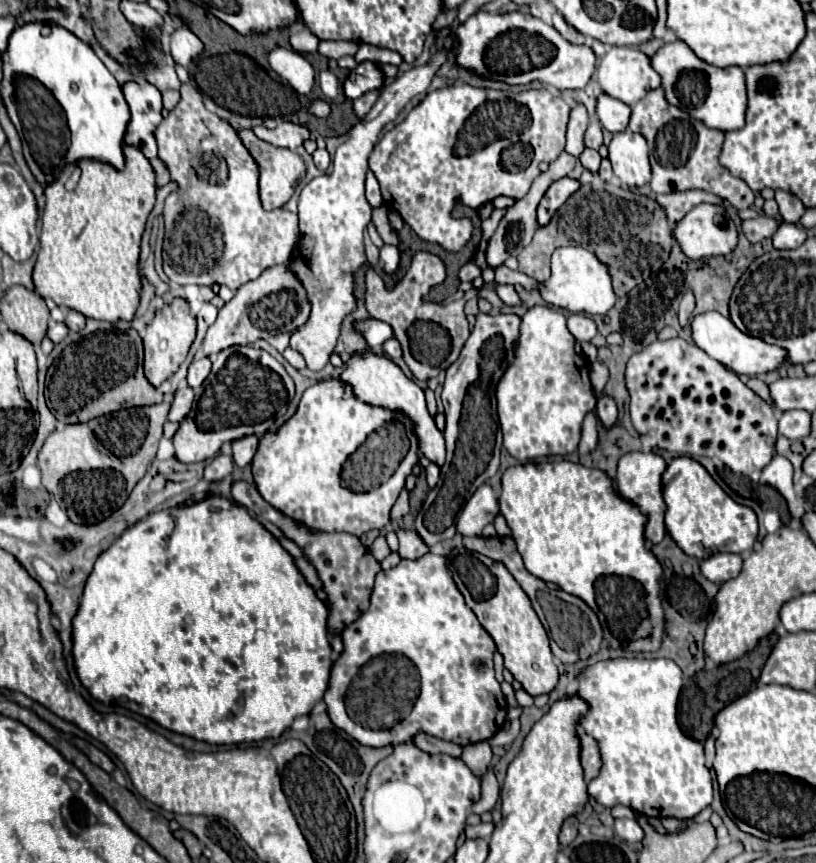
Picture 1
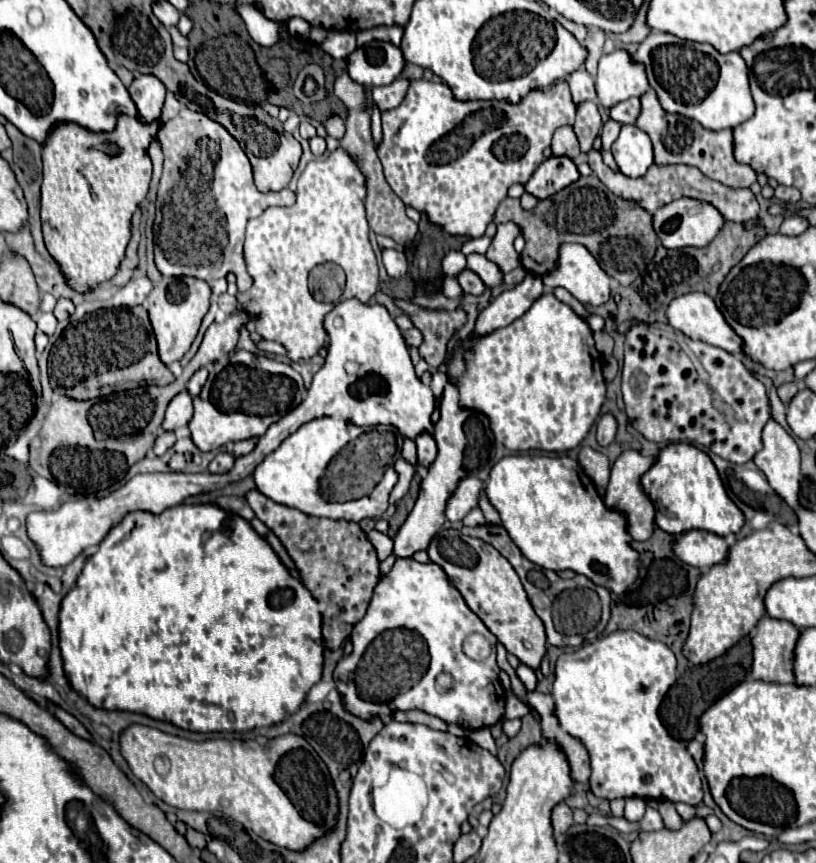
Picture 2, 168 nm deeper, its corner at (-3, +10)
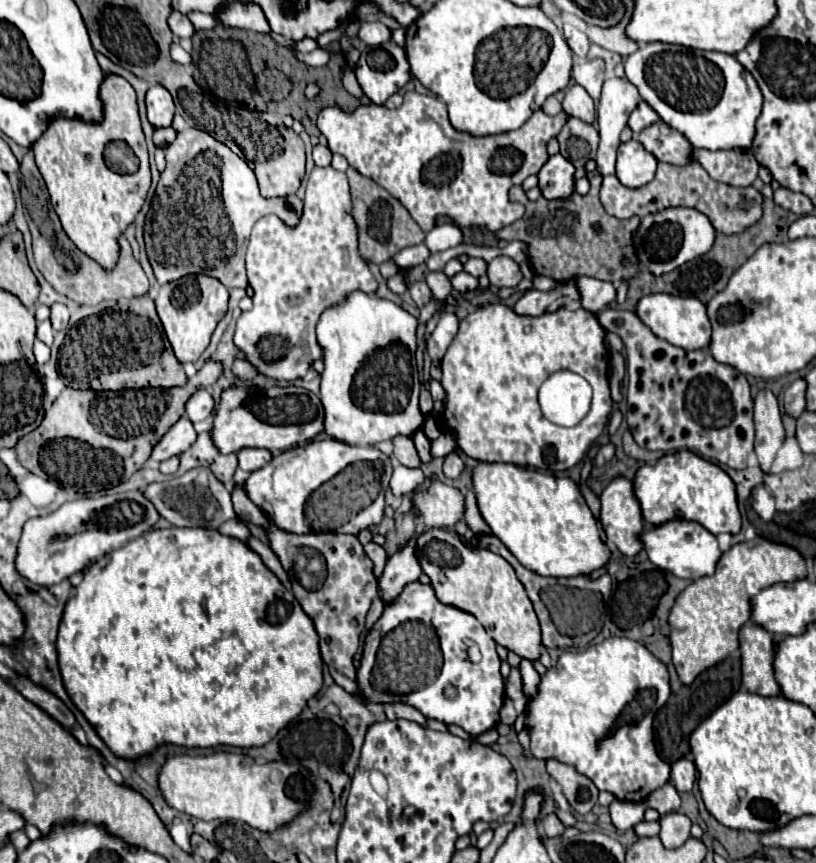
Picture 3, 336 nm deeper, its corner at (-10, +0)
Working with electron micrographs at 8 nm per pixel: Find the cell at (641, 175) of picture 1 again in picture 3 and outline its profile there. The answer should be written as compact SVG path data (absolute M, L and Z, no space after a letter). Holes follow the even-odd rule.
M630 140L618 148L616 176L624 186L640 188L654 178L656 164L658 160L638 140Z

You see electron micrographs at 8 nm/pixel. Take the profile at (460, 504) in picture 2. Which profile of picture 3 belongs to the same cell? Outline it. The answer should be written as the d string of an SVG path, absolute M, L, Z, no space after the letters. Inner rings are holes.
M432 482L432 486L424 492L418 490L414 494L414 508L424 518L426 528L450 528L450 526L458 524L464 518L464 512L466 512L464 494L458 488L442 484L442 482Z

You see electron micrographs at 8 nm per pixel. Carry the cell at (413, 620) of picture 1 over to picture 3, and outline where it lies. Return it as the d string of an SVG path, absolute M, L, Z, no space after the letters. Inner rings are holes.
M410 582L410 586L404 586L402 594L398 594L398 598L384 608L380 620L368 630L362 662L356 672L356 682L358 692L362 694L362 702L406 702L420 710L426 718L440 720L444 724L456 724L472 736L496 728L500 722L500 708L504 704L504 680L500 676L496 642L486 634L484 626L472 614L466 614L456 606L446 606L438 602L434 588L420 582ZM466 640L474 640L478 644L482 654L480 662L468 660ZM446 684L458 686L458 698L448 700L444 696Z

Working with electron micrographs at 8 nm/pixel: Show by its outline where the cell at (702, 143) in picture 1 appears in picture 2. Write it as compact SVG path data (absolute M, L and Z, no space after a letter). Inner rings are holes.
M651 90L641 98L641 114L639 114L635 126L651 138L653 148L655 148L655 164L697 166L705 176L719 180L731 188L749 188L757 180L757 174L751 166L739 164L735 160L731 130L707 132L705 128L695 124L695 120L687 120L683 116L663 112L655 92L651 92Z

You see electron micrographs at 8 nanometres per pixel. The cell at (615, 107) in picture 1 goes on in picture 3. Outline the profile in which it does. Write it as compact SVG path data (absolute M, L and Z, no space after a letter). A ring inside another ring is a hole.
M642 100L642 102L636 106L636 110L630 114L628 126L632 128L632 132L634 132L634 136L636 136L636 134L640 134L646 126L654 124L656 120L658 120L658 114Z

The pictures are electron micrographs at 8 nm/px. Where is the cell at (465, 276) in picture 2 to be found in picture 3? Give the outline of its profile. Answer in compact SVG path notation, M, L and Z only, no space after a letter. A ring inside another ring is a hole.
M460 272L452 278L452 286L458 292L474 292L478 288L478 280L474 276L470 276L468 272Z

